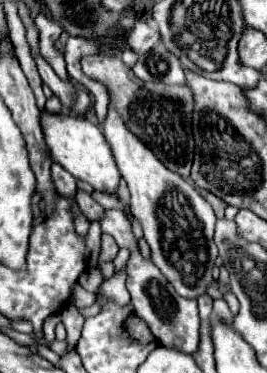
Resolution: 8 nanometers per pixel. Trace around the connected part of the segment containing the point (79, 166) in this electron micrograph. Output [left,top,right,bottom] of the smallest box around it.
[41,113,121,193]

